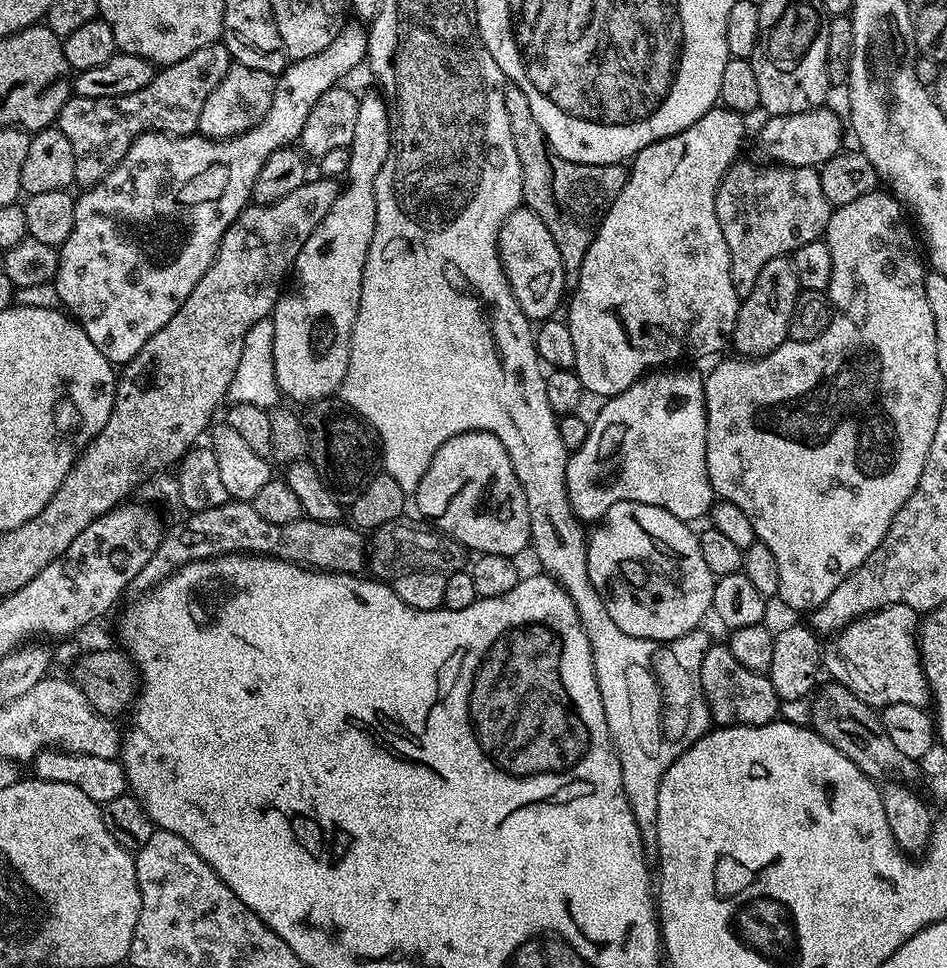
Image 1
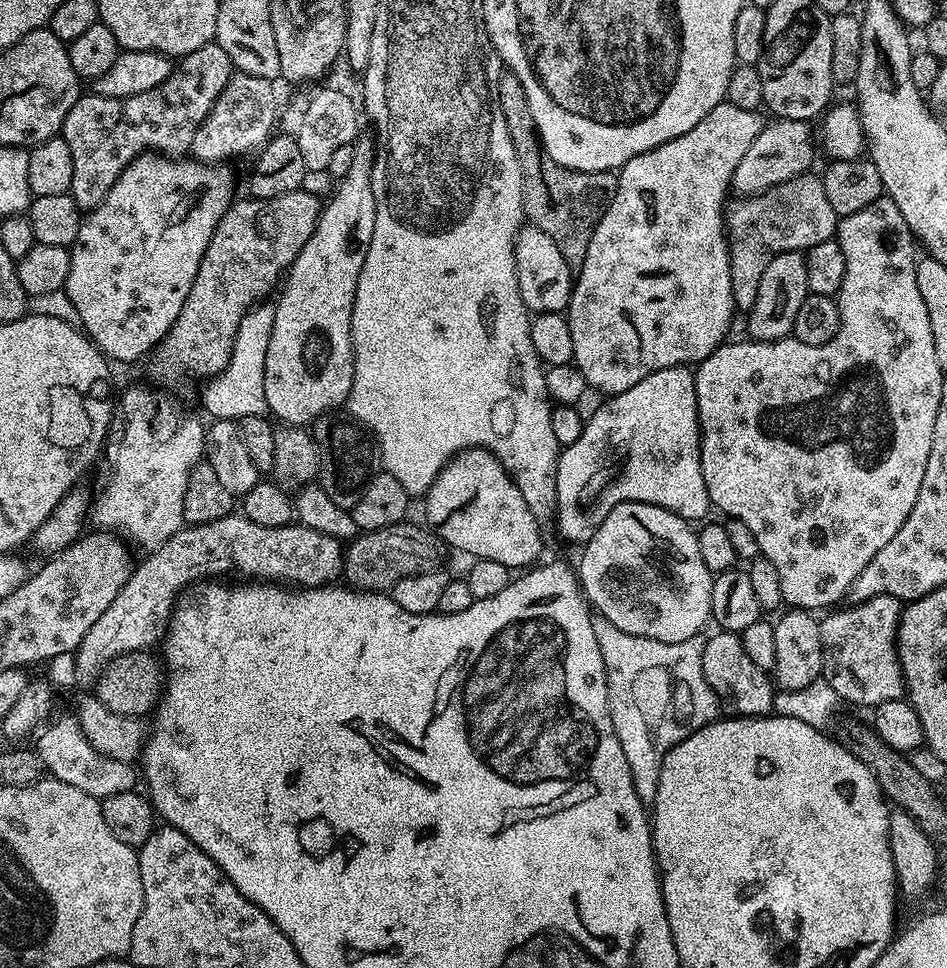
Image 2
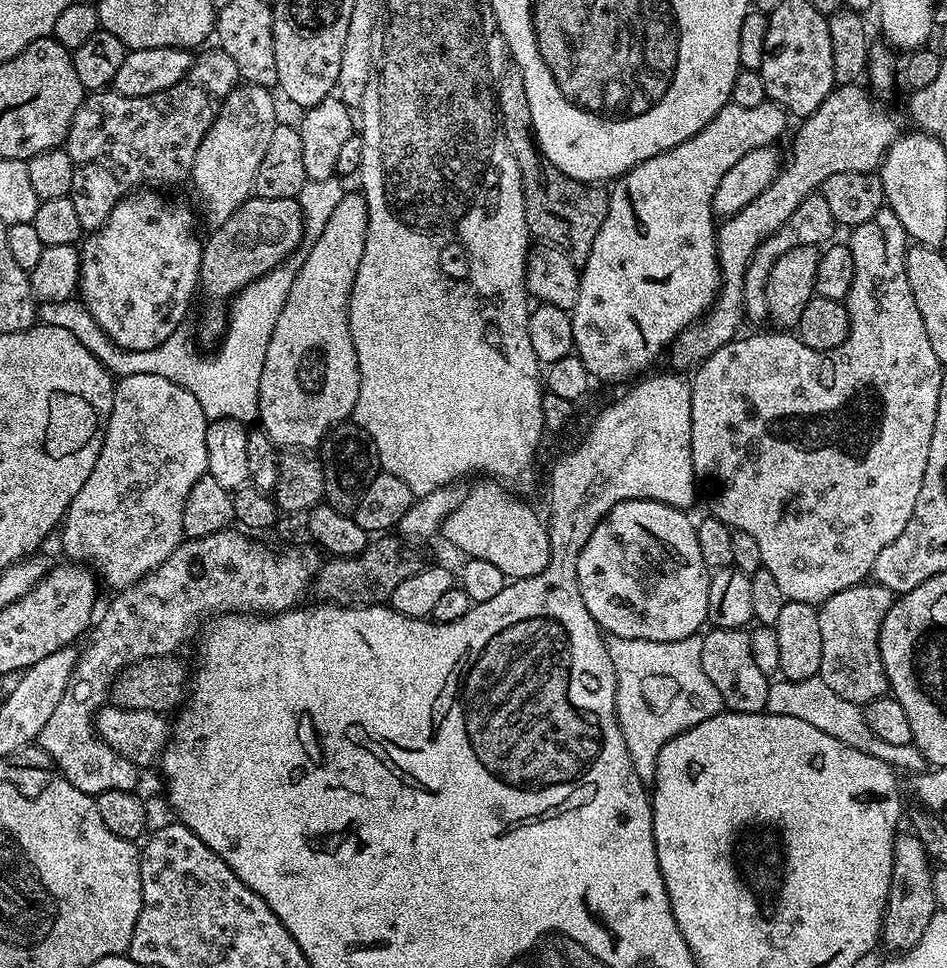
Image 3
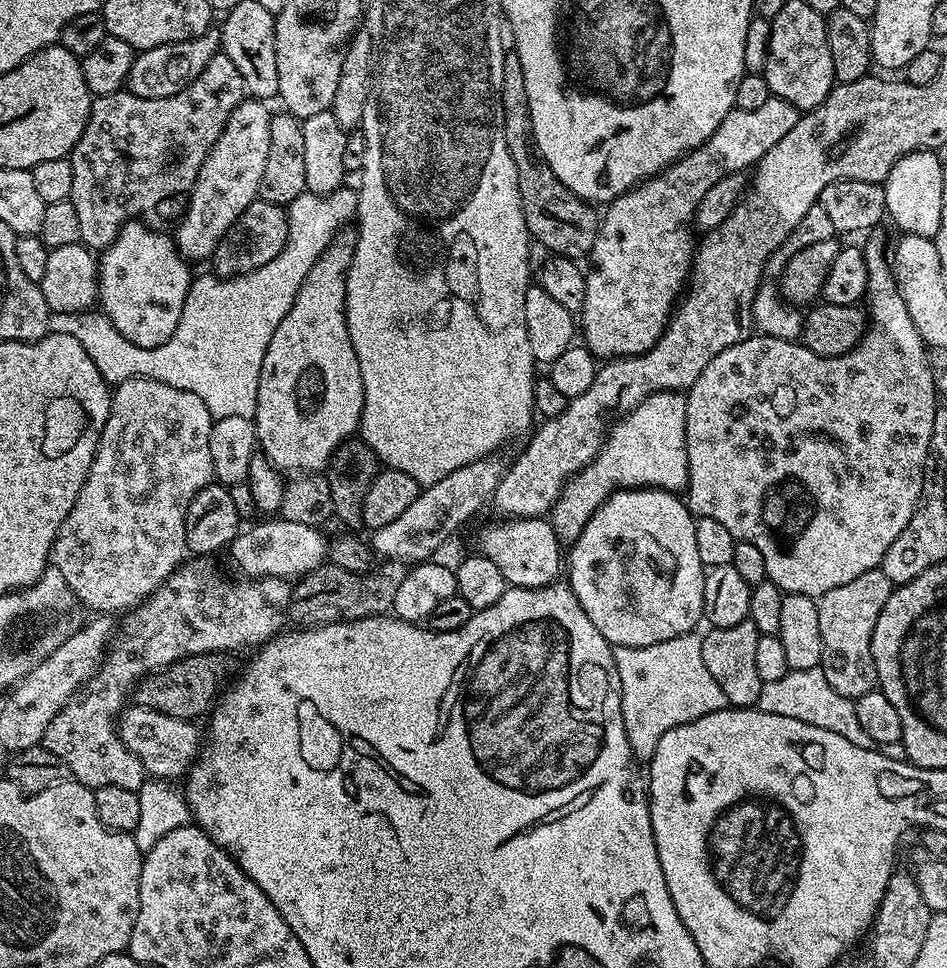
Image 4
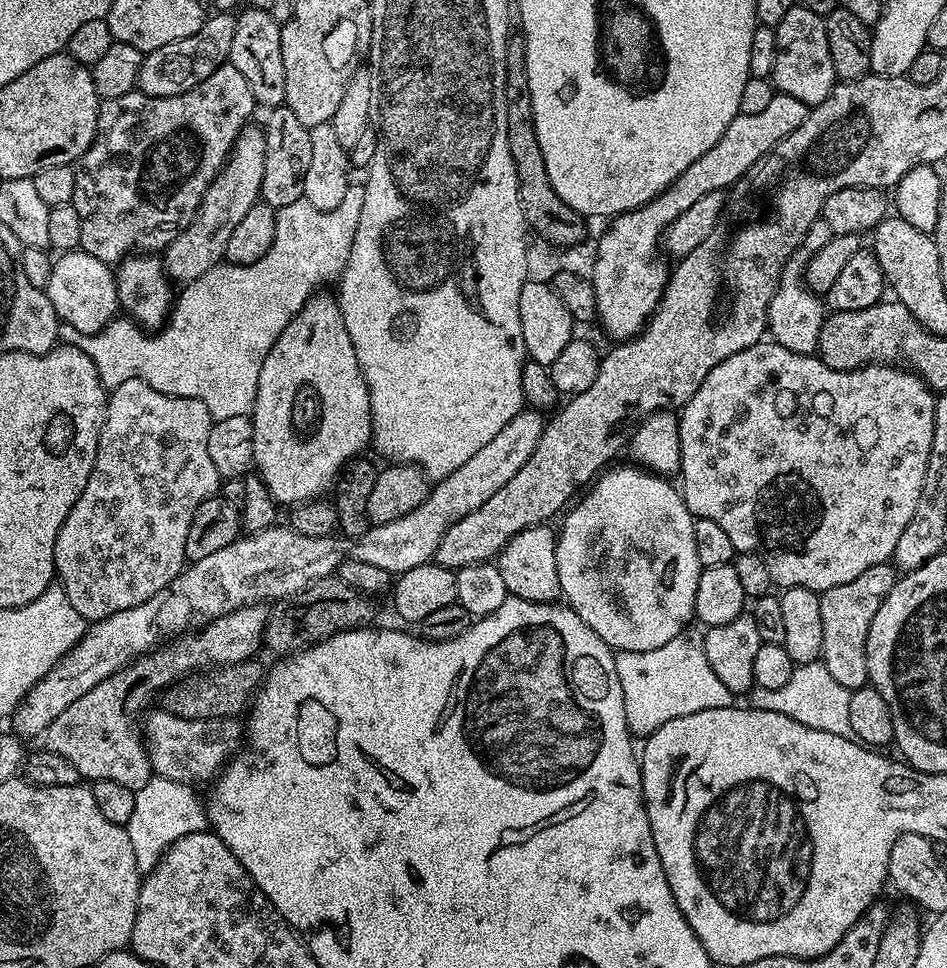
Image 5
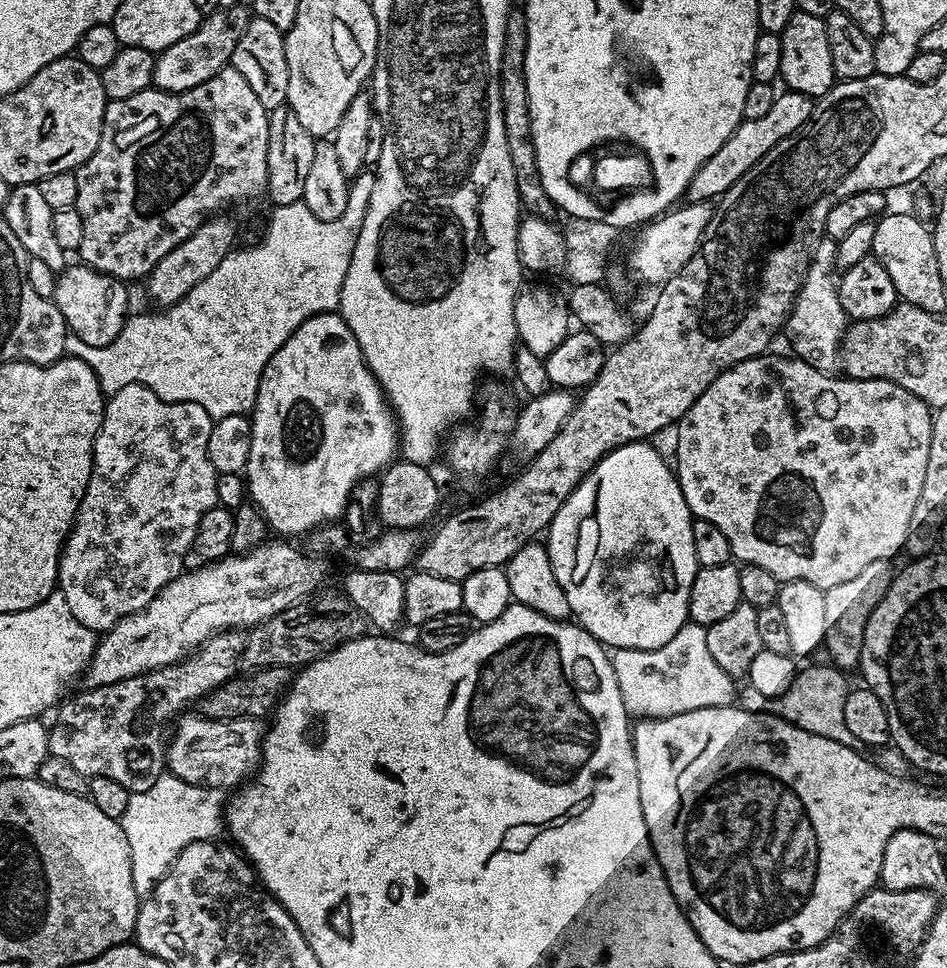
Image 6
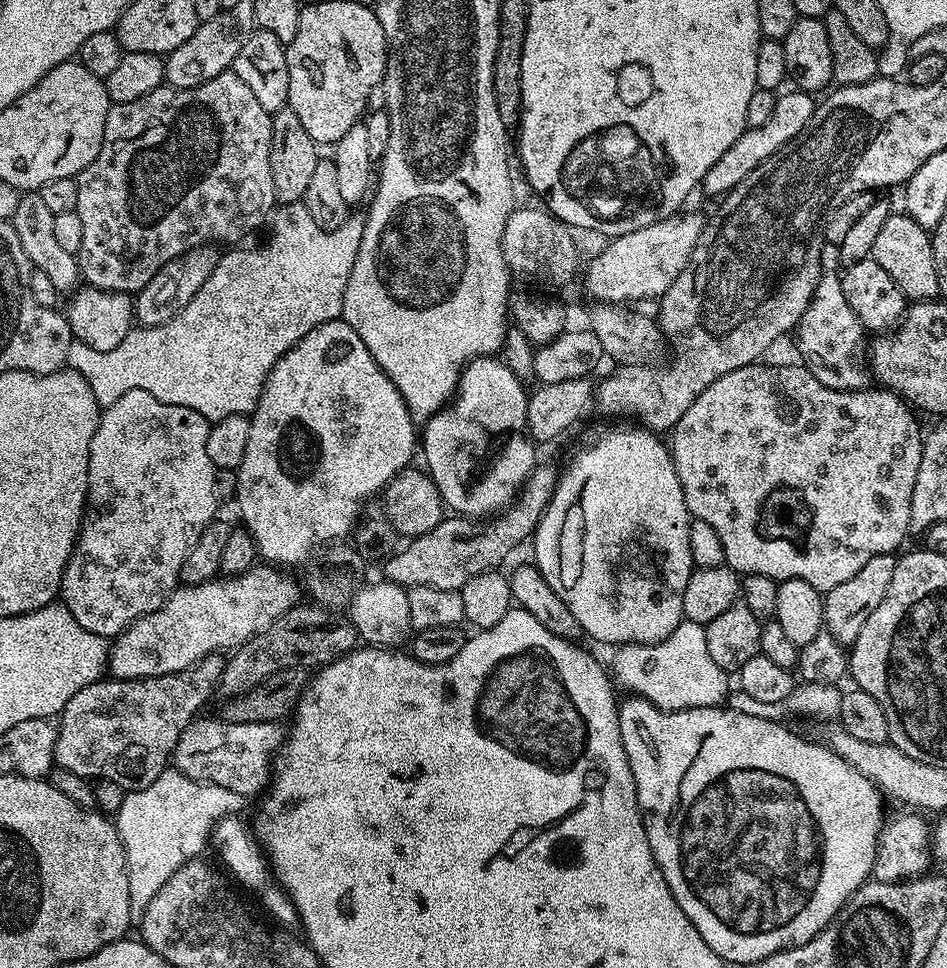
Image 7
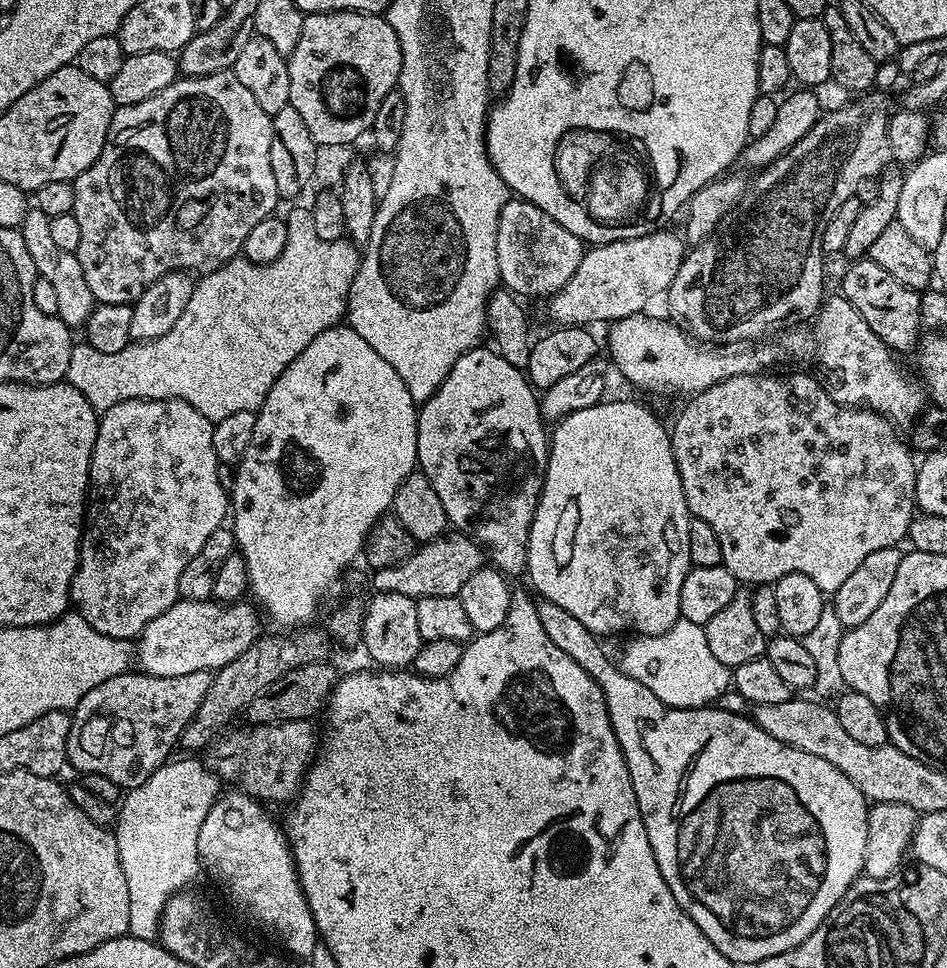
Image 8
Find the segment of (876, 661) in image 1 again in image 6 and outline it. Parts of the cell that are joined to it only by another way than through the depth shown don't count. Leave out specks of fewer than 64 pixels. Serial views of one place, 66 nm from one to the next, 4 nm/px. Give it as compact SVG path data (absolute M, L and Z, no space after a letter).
M892 560L870 562L850 582L841 582L839 586L827 589L826 598L826 638L822 645L823 651L833 665L841 670L859 669L862 656L862 634L870 614L874 614L874 606L882 602L886 590L890 590L890 582L894 575Z

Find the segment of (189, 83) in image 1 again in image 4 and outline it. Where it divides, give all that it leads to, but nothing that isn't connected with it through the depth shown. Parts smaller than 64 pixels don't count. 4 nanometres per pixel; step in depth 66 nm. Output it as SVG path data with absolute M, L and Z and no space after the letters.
M221 50L206 62L206 70L186 90L178 90L170 98L138 98L127 90L95 97L86 130L82 130L82 138L78 138L70 157L74 170L71 201L78 214L78 227L82 229L80 243L93 250L106 249L129 220L144 218L171 196L191 193L214 142L218 142L230 114L245 96L238 66Z

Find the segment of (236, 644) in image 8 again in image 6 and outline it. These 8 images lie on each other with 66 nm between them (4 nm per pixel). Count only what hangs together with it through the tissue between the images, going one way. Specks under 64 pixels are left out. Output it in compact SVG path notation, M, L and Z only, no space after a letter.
M265 542L249 552L229 554L224 559L213 560L201 568L185 570L178 578L162 586L162 590L158 590L156 597L146 607L129 616L123 616L109 632L103 633L97 639L96 649L82 677L83 687L90 689L110 686L114 682L134 678L143 672L153 672L162 666L170 666L192 655L211 636L229 630L251 630L274 614L313 595L321 587L319 584L324 576L324 568L320 564L323 563L307 551L299 552L292 545L295 543L272 543Z

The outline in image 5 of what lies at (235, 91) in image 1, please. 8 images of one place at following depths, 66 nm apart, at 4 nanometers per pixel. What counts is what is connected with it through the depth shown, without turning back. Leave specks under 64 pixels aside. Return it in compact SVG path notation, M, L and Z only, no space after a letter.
M257 126L245 127L236 139L228 161L220 170L220 175L206 190L196 216L188 223L188 227L170 242L162 252L162 263L169 281L183 286L192 280L202 278L206 270L224 260L226 242L230 242L230 234L234 234L234 226L242 222L242 217L249 212L260 200L260 187L262 186L262 170L266 162L266 142L264 129Z

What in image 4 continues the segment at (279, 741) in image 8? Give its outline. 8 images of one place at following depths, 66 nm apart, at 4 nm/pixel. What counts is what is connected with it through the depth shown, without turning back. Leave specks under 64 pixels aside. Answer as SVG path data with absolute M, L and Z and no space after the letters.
M135 702L129 703L118 717L118 731L126 750L142 762L149 777L165 782L176 782L187 777L188 769L202 751L202 732L190 720L170 718L158 710L150 710Z

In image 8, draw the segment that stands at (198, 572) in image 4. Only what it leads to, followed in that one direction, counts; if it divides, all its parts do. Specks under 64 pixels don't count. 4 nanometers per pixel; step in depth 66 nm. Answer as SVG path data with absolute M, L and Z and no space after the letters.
M129 670L102 682L102 686L94 686L71 713L68 764L76 767L80 774L102 774L124 790L142 786L142 782L146 782L146 778L173 755L172 747L175 749L179 745L182 730L190 718L198 714L198 706L202 698L206 698L212 678L212 672L202 670L194 670L194 674L178 674L178 678L158 678L139 670Z

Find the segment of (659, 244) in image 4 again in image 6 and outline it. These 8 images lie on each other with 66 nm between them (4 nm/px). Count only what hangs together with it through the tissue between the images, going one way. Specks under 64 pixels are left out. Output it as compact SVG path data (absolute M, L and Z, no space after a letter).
M784 90L777 95L774 106L770 106L770 111L763 118L741 120L740 125L734 130L734 134L730 134L730 138L726 138L726 142L722 142L722 146L718 146L718 151L710 154L710 158L706 158L706 162L702 162L698 174L694 174L694 178L690 182L686 193L687 199L708 202L713 198L723 196L727 188L734 186L734 182L738 182L738 178L742 178L742 174L746 174L746 170L750 170L750 166L754 166L774 145L782 142L782 138L794 134L804 125L806 118L810 118L813 103L814 100L811 96Z

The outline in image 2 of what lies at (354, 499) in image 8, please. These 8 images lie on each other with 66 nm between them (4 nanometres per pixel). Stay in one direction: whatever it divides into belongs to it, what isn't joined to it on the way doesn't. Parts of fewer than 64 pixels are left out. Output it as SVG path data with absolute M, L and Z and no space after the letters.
M369 140L364 144L364 152L360 152L360 160L356 160L356 165L350 166L350 174L346 174L335 185L331 193L332 201L323 205L320 213L320 221L316 223L314 234L302 246L298 258L294 258L291 268L286 273L282 289L284 293L280 296L280 301L275 301L274 307L274 330L270 330L270 346L266 346L266 370L264 371L264 393L268 402L268 412L271 413L279 423L284 426L312 426L325 414L332 414L336 408L347 401L352 389L352 379L354 378L354 356L352 354L352 307L354 306L354 294L358 286L358 274L362 274L362 262L366 262L366 250L370 250L370 238L374 236L374 214L376 213L376 203L374 202L374 190L372 189L372 177L368 174L368 145L373 142Z

